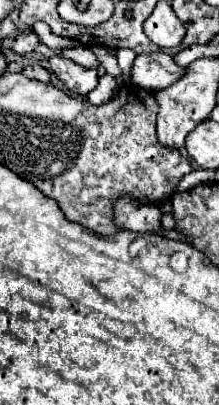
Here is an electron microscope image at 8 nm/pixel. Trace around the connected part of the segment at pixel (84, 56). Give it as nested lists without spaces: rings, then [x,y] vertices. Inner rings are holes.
[[[74,47],[74,49],[62,49],[64,57],[72,59],[74,63],[86,67],[86,69],[98,69],[100,67],[100,61],[96,59],[96,55],[88,49],[88,47]]]

